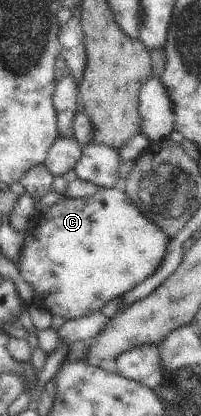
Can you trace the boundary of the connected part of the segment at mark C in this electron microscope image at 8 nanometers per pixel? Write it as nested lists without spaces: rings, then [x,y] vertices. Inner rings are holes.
[[[100,188],[88,199],[62,198],[41,219],[30,223],[22,249],[20,273],[35,287],[32,305],[43,307],[68,320],[98,313],[114,299],[125,297],[158,273],[170,255],[173,238],[147,216],[121,188]]]

